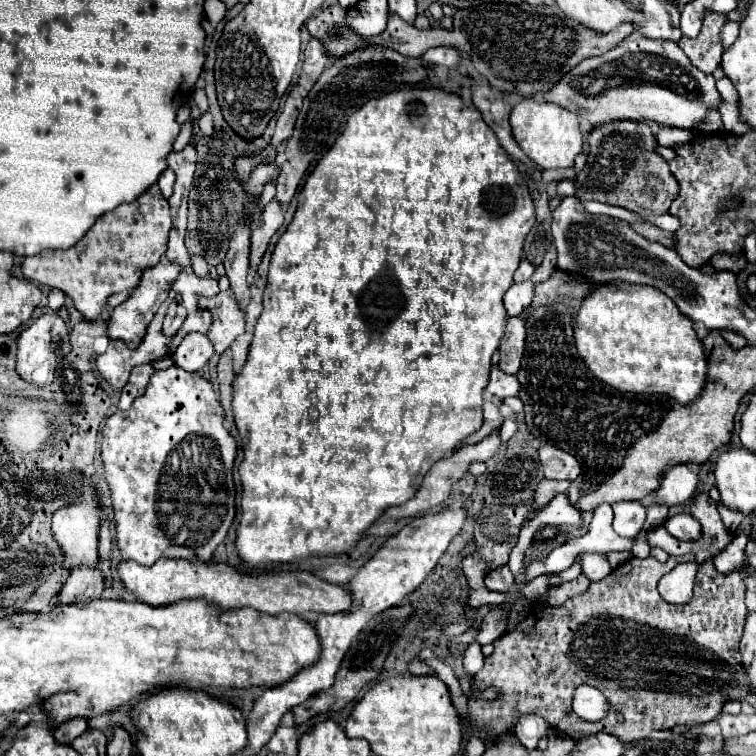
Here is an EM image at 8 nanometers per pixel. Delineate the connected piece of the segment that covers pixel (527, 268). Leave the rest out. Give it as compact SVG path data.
M526 259L520 263L520 267L518 267L518 271L514 273L514 281L516 283L522 283L522 281L528 281L530 277L532 277L532 273L534 273L534 267L532 267L532 263L528 263Z

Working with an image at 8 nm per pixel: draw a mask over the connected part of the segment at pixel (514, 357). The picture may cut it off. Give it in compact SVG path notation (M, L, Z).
M528 309L526 313L508 319L506 323L506 333L500 341L500 361L498 367L508 373L508 375L516 375L520 369L520 361L522 361L522 353L524 353L524 323L526 323L526 315L532 309Z

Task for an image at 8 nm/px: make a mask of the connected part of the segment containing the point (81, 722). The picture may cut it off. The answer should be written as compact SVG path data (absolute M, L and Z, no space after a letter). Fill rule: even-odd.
M78 717L78 719L70 719L70 721L62 723L62 725L58 725L58 729L54 731L54 739L56 739L58 743L66 743L66 745L70 745L70 743L72 743L78 735L82 735L86 729L88 729L86 719L82 719L82 717Z

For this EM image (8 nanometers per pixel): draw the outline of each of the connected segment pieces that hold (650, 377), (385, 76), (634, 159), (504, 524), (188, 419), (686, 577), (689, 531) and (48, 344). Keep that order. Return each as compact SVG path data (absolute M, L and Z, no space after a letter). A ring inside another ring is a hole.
M612 281L610 285L604 283L596 287L588 293L580 313L574 317L574 341L588 369L592 369L600 381L620 391L662 393L674 397L678 403L690 403L704 387L708 363L702 343L692 329L692 321L676 309L668 295L660 293L660 289L652 289L650 285L630 285L628 289L622 289L622 281Z
M376 45L350 53L340 61L336 61L332 67L324 69L324 73L320 75L320 79L304 99L304 105L294 125L294 133L286 141L286 147L284 147L286 161L280 167L280 175L276 183L276 201L280 201L282 205L290 203L308 167L316 163L338 139L352 111L356 111L364 101L372 99L372 95L378 97L388 93L388 89L394 91L394 89L410 87L422 79L426 79L426 69L422 67L422 59L404 57L392 49L384 49Z
M638 121L604 123L588 133L590 155L586 167L576 177L576 197L580 201L600 201L630 209L640 215L664 215L678 195L678 183L668 171L668 163L654 153L658 145L650 129Z
M542 479L536 485L534 499L530 503L516 505L516 507L510 507L510 505L488 505L488 507L482 509L482 513L476 517L476 525L474 525L474 545L476 545L476 551L472 555L468 555L464 559L464 563L462 563L462 573L464 573L466 581L468 581L468 591L470 591L468 599L466 599L466 605L478 609L478 607L487 605L502 605L508 601L512 601L512 603L522 600L530 601L530 599L536 599L536 597L540 597L540 595L544 595L548 591L548 575L540 575L532 583L520 585L518 589L508 591L508 593L488 591L486 585L484 585L484 577L486 577L488 571L498 569L498 567L502 567L502 565L508 563L508 555L510 555L512 547L516 545L520 527L524 525L524 521L528 519L528 515L532 515L534 511L544 509L558 493L566 493L568 487L570 487L570 481Z
M168 367L156 371L144 391L144 395L136 397L128 411L116 411L108 417L106 427L102 431L102 459L106 481L112 491L112 505L114 505L114 521L116 521L116 543L124 559L132 559L140 565L154 565L158 559L188 559L188 561L210 561L214 549L224 541L234 517L236 517L236 485L232 479L232 467L236 459L236 439L224 427L224 409L216 399L216 393L210 381L202 379L200 373L188 373L180 367Z
M696 557L696 561L692 563L680 563L674 571L670 571L668 575L664 575L660 579L658 591L662 595L662 599L666 599L668 603L688 603L692 597L692 587L694 587L694 577L698 567L708 561L704 557Z
M680 513L680 515L674 515L674 517L668 517L664 521L664 527L666 531L680 539L680 541L694 541L694 539L700 539L700 523L692 517L692 515L686 515L686 513Z
M46 313L18 335L16 371L28 383L34 383L38 387L50 385L54 381L58 361L64 359L64 355L68 355L70 351L72 351L72 345L70 345L70 339L68 339L66 323L56 313Z

